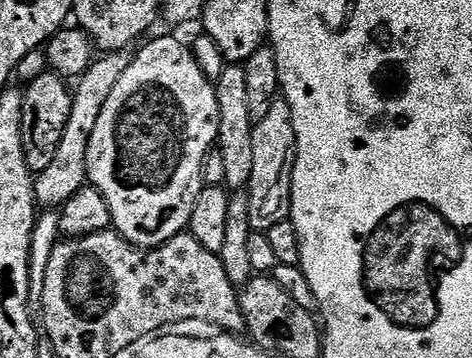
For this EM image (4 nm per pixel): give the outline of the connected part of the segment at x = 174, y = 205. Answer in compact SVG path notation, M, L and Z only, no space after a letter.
M153 38L149 39L151 42L139 54L135 53L131 57L124 76L120 76L116 88L112 88L112 96L108 96L108 101L104 104L104 112L100 112L100 120L88 140L88 172L86 173L89 185L97 188L100 196L104 196L104 200L108 204L113 229L122 237L127 238L133 246L143 248L153 248L164 244L189 227L192 204L196 204L196 196L200 196L204 185L202 181L204 160L207 154L215 149L218 140L218 117L220 116L220 108L216 104L214 83L204 76L204 72L200 72L200 64L196 64L193 49L187 43L185 46L184 43L177 42L174 38Z

